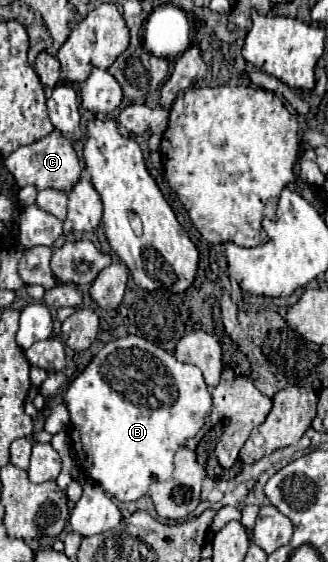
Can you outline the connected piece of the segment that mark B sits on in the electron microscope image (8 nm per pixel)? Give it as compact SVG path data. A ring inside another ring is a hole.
M126 336L126 338L118 338L114 342L108 342L92 360L90 364L70 382L68 390L66 390L66 396L64 396L64 402L66 402L66 408L70 412L70 440L72 440L72 448L76 452L76 458L78 458L78 466L82 468L82 472L92 478L96 484L100 484L104 488L104 492L112 494L116 500L120 502L134 502L138 498L142 498L146 492L148 492L148 486L152 482L162 482L162 480L168 480L170 474L172 474L172 460L174 460L174 454L180 446L186 444L188 438L196 436L198 430L204 426L206 418L210 416L212 412L212 398L210 398L210 392L208 392L208 386L204 382L204 376L202 372L192 366L192 364L184 364L184 362L178 362L172 354L168 354L166 350L158 348L156 344L144 340L144 338L138 338L138 336Z

